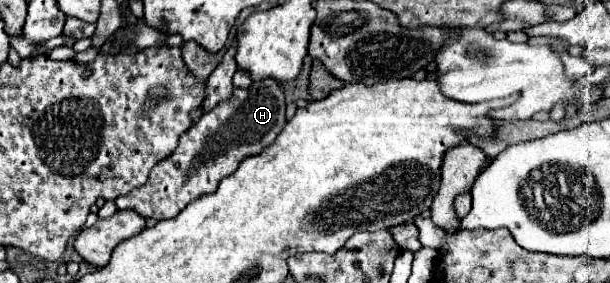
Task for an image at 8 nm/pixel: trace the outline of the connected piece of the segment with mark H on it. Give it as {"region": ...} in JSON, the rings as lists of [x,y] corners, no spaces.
{"region":[[[259,80],[249,88],[235,88],[229,100],[205,112],[179,140],[175,152],[151,168],[149,180],[115,200],[119,210],[135,210],[143,218],[165,220],[177,216],[189,202],[217,190],[225,176],[231,176],[243,158],[269,146],[285,126],[285,96],[277,80]]]}

